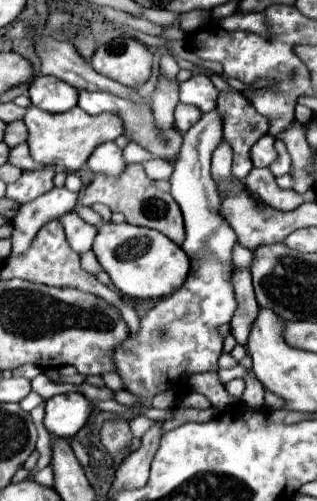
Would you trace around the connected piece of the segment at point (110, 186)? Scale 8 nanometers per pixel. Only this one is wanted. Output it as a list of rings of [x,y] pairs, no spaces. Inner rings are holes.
[[[128,164],[120,178],[94,176],[92,184],[80,196],[80,202],[84,206],[92,206],[98,202],[106,204],[112,212],[122,212],[126,216],[128,224],[158,230],[178,246],[182,246],[182,242],[184,242],[184,222],[182,222],[182,214],[180,214],[176,200],[168,192],[160,192],[154,186],[154,182],[146,176],[142,164]]]

